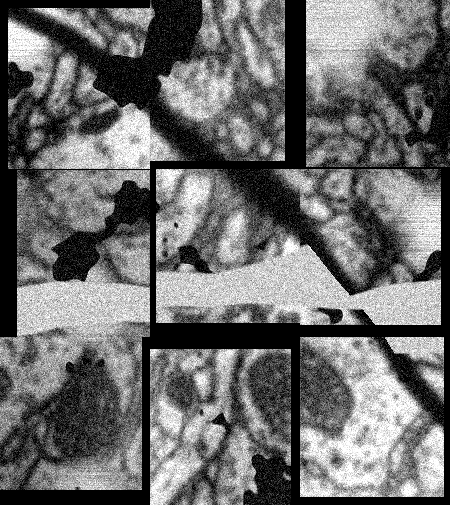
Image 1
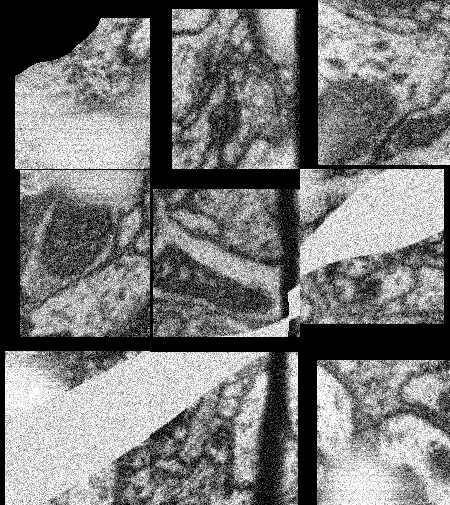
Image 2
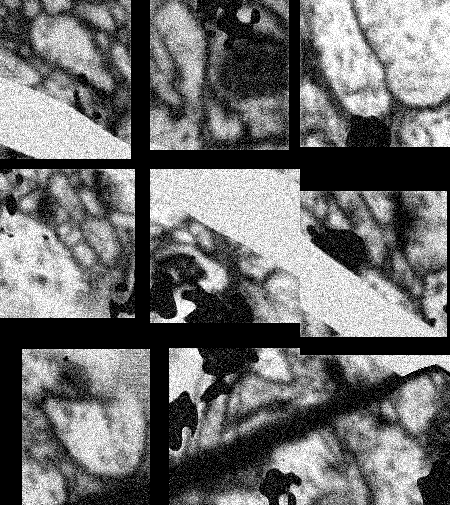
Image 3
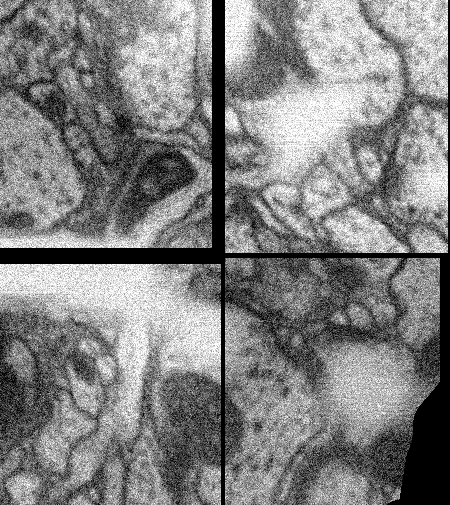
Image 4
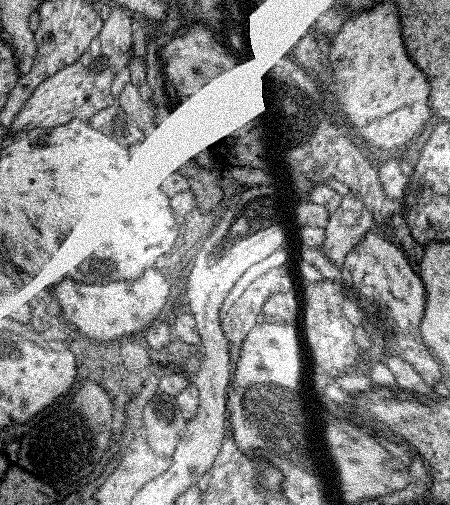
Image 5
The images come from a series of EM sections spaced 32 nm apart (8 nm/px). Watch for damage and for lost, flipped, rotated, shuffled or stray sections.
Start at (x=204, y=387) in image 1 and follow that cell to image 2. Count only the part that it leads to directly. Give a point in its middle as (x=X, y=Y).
(x=356, y=267)

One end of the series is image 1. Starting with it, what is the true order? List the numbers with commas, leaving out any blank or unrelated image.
1, 3, 5, 4, 2

